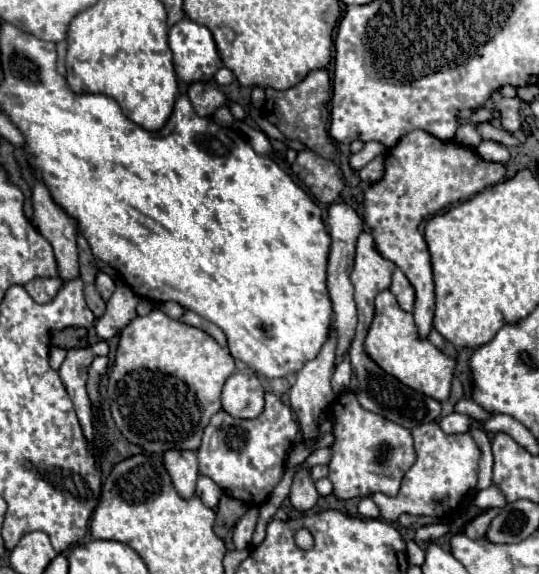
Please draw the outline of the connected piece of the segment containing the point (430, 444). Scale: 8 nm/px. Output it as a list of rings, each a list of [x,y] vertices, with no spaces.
[[[424,422],[411,430],[414,436],[414,448],[416,448],[416,462],[414,466],[406,472],[406,476],[402,478],[402,486],[400,492],[392,498],[392,496],[384,496],[384,494],[374,494],[372,500],[378,504],[380,512],[382,512],[382,520],[390,520],[396,522],[400,514],[408,512],[414,516],[440,516],[442,510],[436,510],[436,502],[446,504],[448,502],[448,512],[454,510],[455,514],[459,511],[460,500],[462,496],[476,486],[478,482],[478,458],[480,458],[480,450],[474,444],[470,434],[454,434],[448,436],[440,430],[440,426],[436,422]]]

